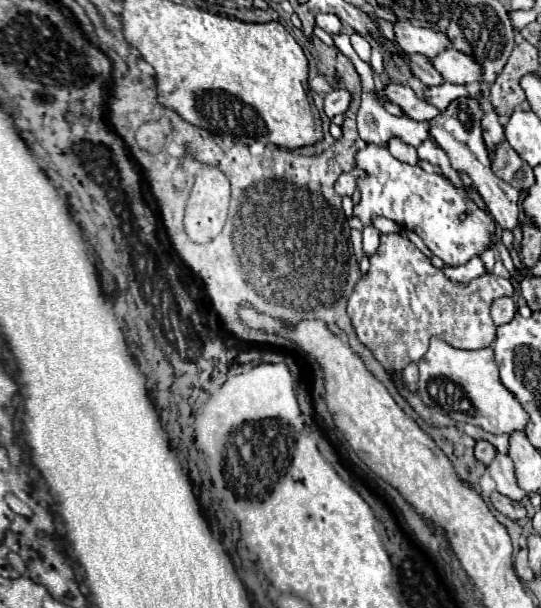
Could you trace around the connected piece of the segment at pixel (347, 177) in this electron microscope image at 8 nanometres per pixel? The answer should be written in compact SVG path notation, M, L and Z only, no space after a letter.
M354 167L350 173L342 173L340 177L338 177L338 183L334 185L334 191L340 195L340 197L344 197L344 195L353 195L354 189L356 189L356 179L358 177L365 176L365 172L358 168Z

